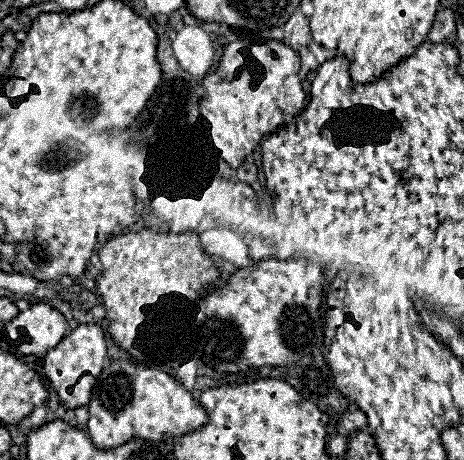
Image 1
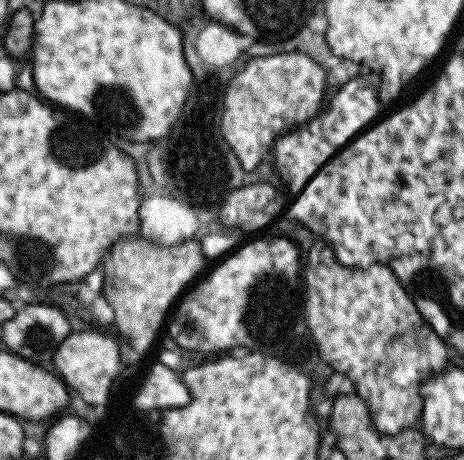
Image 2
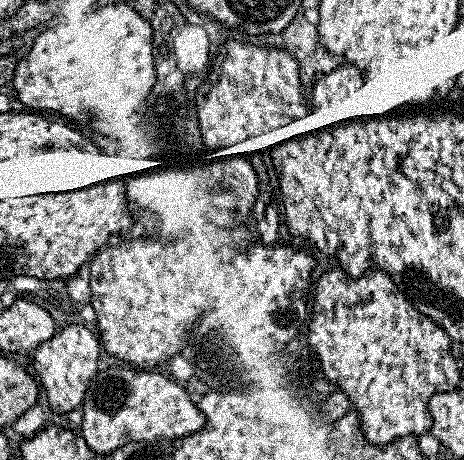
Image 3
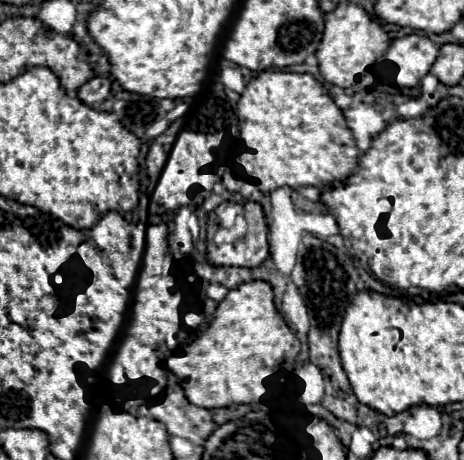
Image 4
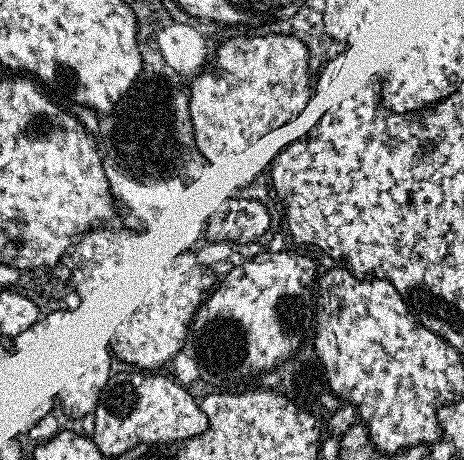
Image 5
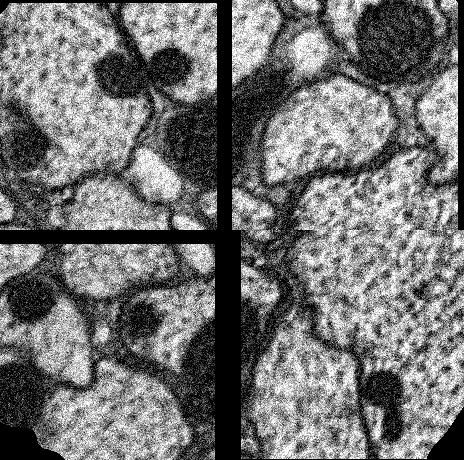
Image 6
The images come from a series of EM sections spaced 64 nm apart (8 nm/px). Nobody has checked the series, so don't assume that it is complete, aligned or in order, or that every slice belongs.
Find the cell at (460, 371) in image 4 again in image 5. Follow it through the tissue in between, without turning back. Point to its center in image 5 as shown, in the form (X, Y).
(80, 38)

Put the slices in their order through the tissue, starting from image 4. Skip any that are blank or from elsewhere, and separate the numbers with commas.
4, 3, 5, 1, 6, 2

